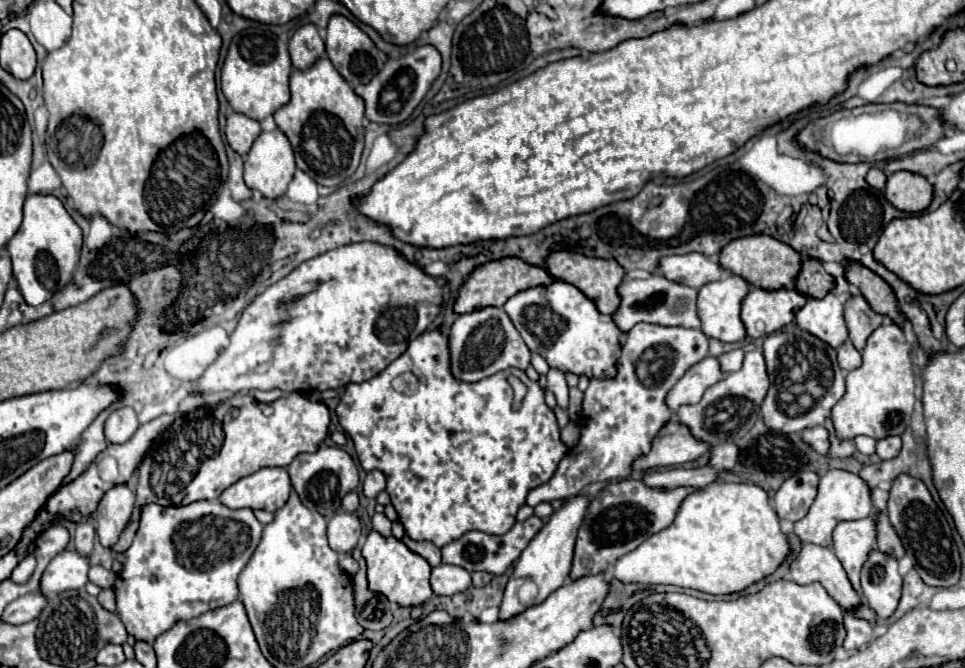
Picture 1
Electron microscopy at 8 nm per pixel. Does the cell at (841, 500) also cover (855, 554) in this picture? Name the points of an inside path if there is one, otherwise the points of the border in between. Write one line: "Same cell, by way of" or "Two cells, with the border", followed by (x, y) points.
Two cells, with the border (831, 549), (832, 532), (838, 524), (841, 524), (843, 521), (864, 519), (865, 517), (874, 514)

